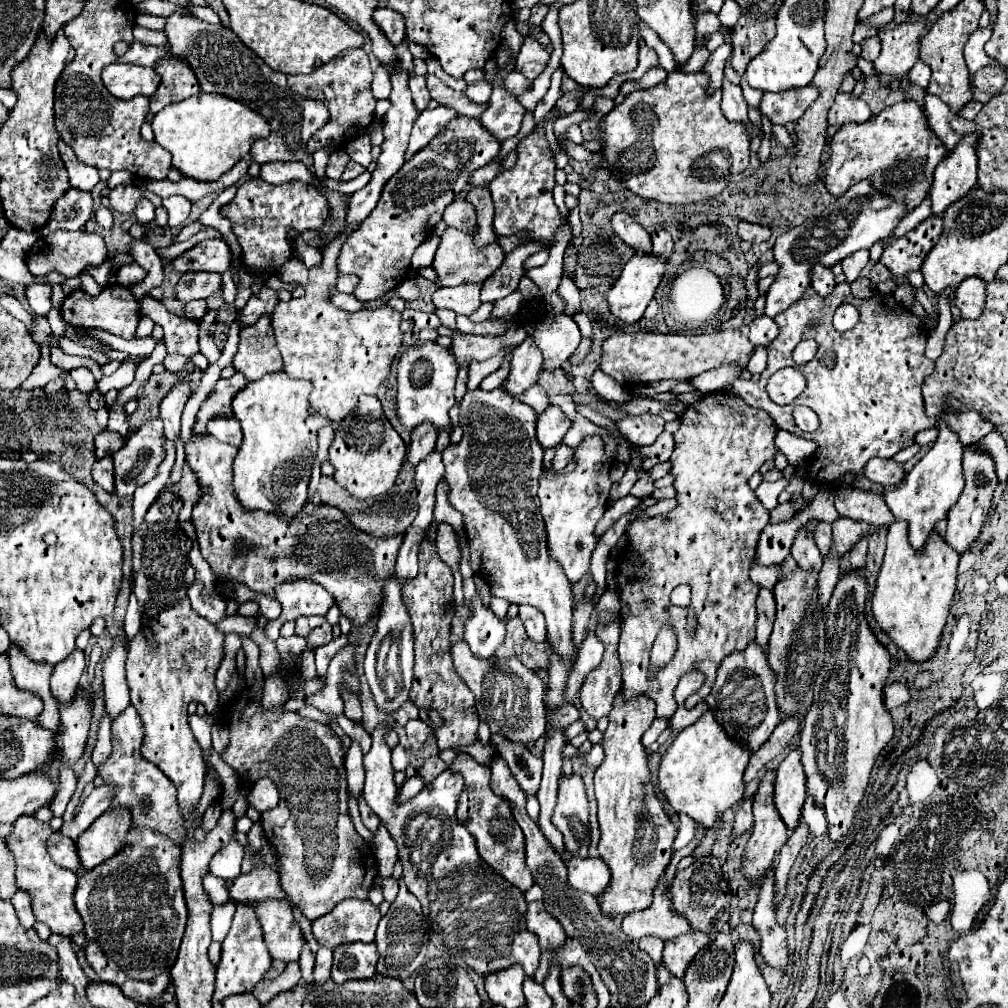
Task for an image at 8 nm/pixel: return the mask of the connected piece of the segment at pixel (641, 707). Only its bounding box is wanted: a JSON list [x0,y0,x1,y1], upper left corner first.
[594,690,678,916]

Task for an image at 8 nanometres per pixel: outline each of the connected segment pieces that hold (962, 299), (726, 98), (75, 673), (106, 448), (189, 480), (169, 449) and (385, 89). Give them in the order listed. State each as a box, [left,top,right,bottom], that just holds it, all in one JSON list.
[[954,276,986,318],[722,78,760,134],[52,650,86,702],[94,430,124,458],[172,464,200,536],[134,444,174,528],[372,66,392,100]]

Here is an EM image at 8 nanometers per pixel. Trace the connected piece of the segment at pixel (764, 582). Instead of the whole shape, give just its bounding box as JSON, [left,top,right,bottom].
[750,564,780,590]

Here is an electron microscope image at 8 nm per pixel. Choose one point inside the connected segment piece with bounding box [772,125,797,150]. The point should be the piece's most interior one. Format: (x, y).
(783, 136)

